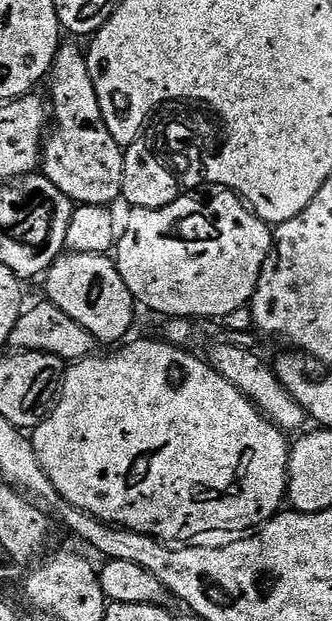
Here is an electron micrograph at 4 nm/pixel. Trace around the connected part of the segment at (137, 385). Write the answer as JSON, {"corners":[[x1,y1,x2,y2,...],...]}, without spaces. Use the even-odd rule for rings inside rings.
{"corners":[[160,338,158,339,159,340,137,339,134,343,126,342,120,349,110,350,113,351,110,355,101,355,102,353,97,353,87,359,78,359,68,368,68,370,66,370,65,378,61,384,61,390,59,392,59,398,56,400,55,406,48,412,48,414,46,414,45,418,41,420,40,425,35,428,31,435,33,448,39,457,39,465,45,470,47,477,51,481,51,485,55,485,55,489,58,493,71,505,75,505,79,508,80,511,86,511,88,515,94,515,95,518,101,519,105,523,112,523,115,527,126,527,129,531,150,535,151,538,159,539,166,545,177,545,182,541,197,541,200,540,197,539,200,535,209,535,212,531,237,531,233,533,249,533,254,529,260,528,282,510,283,504,281,504,281,502,285,503,287,499,287,492,289,489,288,463,291,443,287,438,286,432,280,431,275,424,264,419,253,402,243,393,239,393,239,389,235,389,235,385,231,385,231,381,227,381,223,378,222,375,214,369,212,363,206,361,202,356,201,360,199,356,192,355,192,350,184,347,177,347,173,343,162,341]]}

